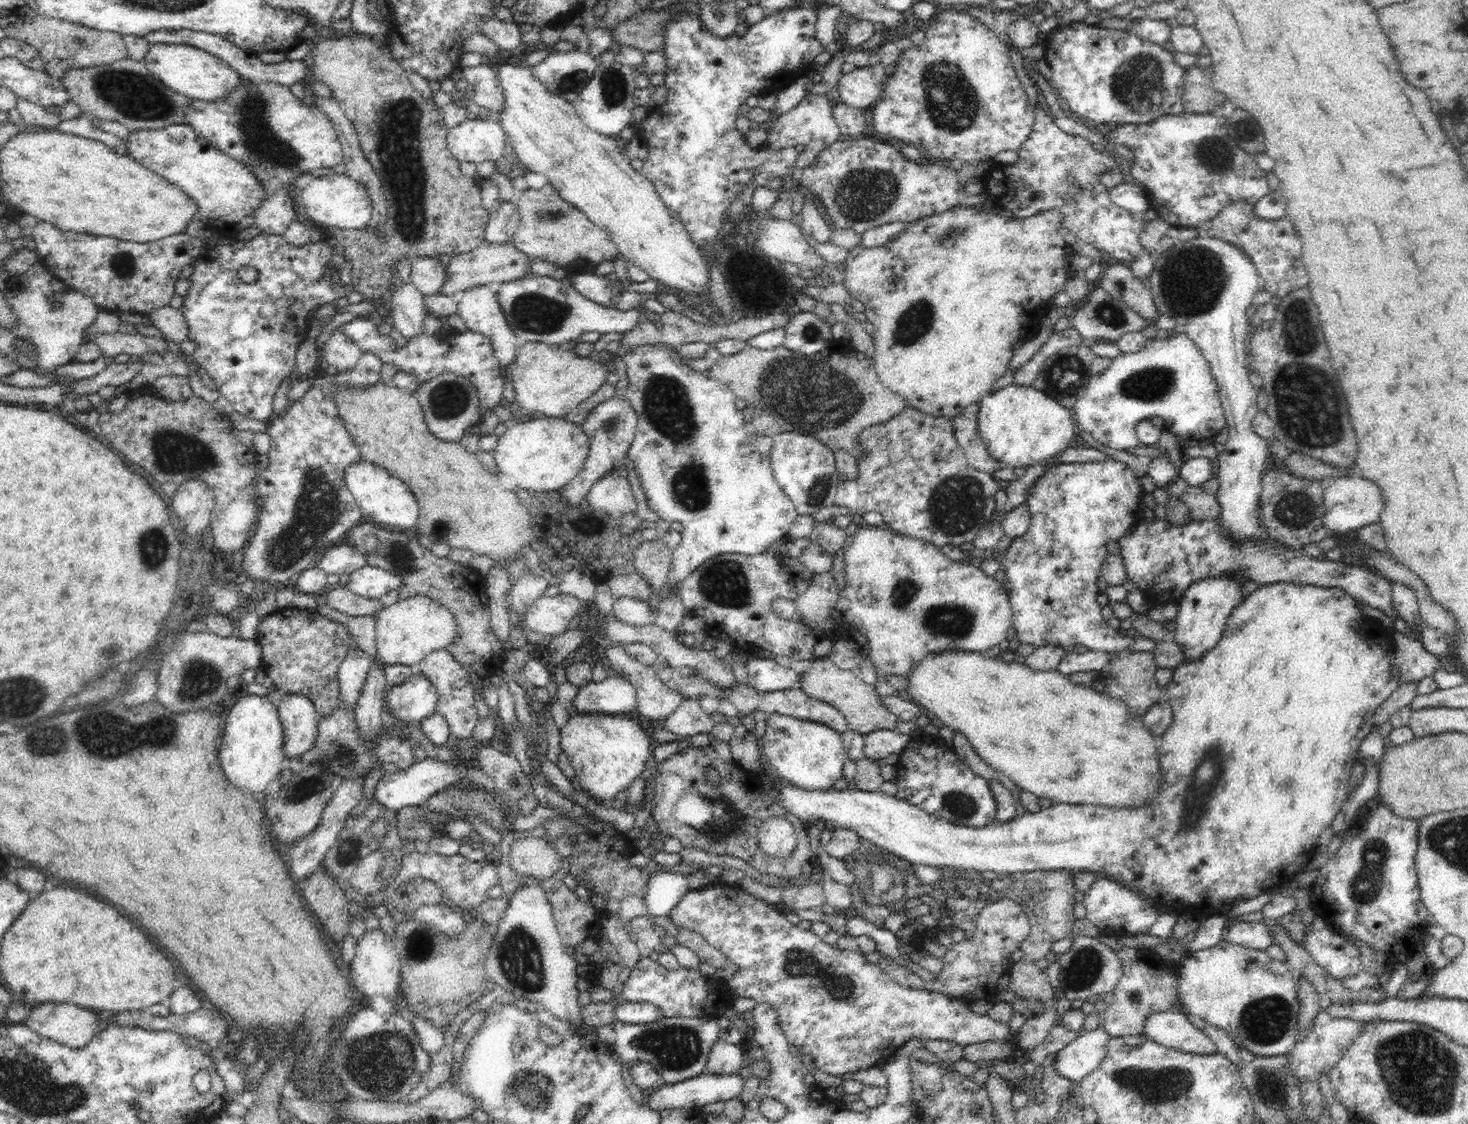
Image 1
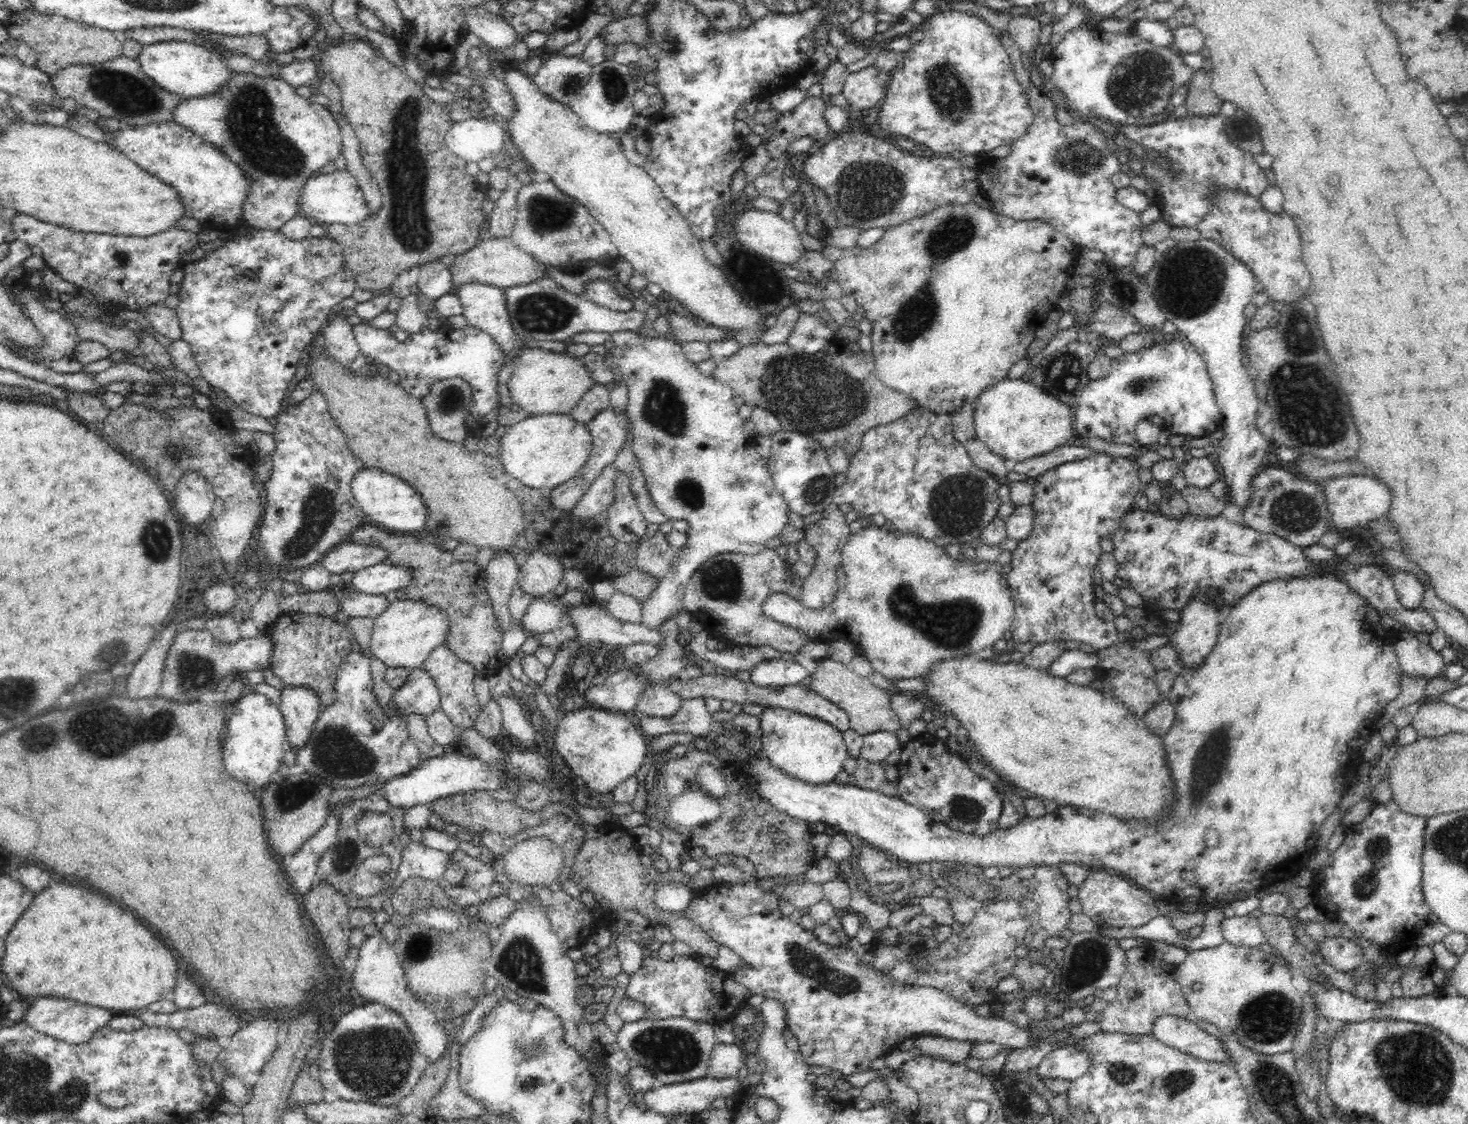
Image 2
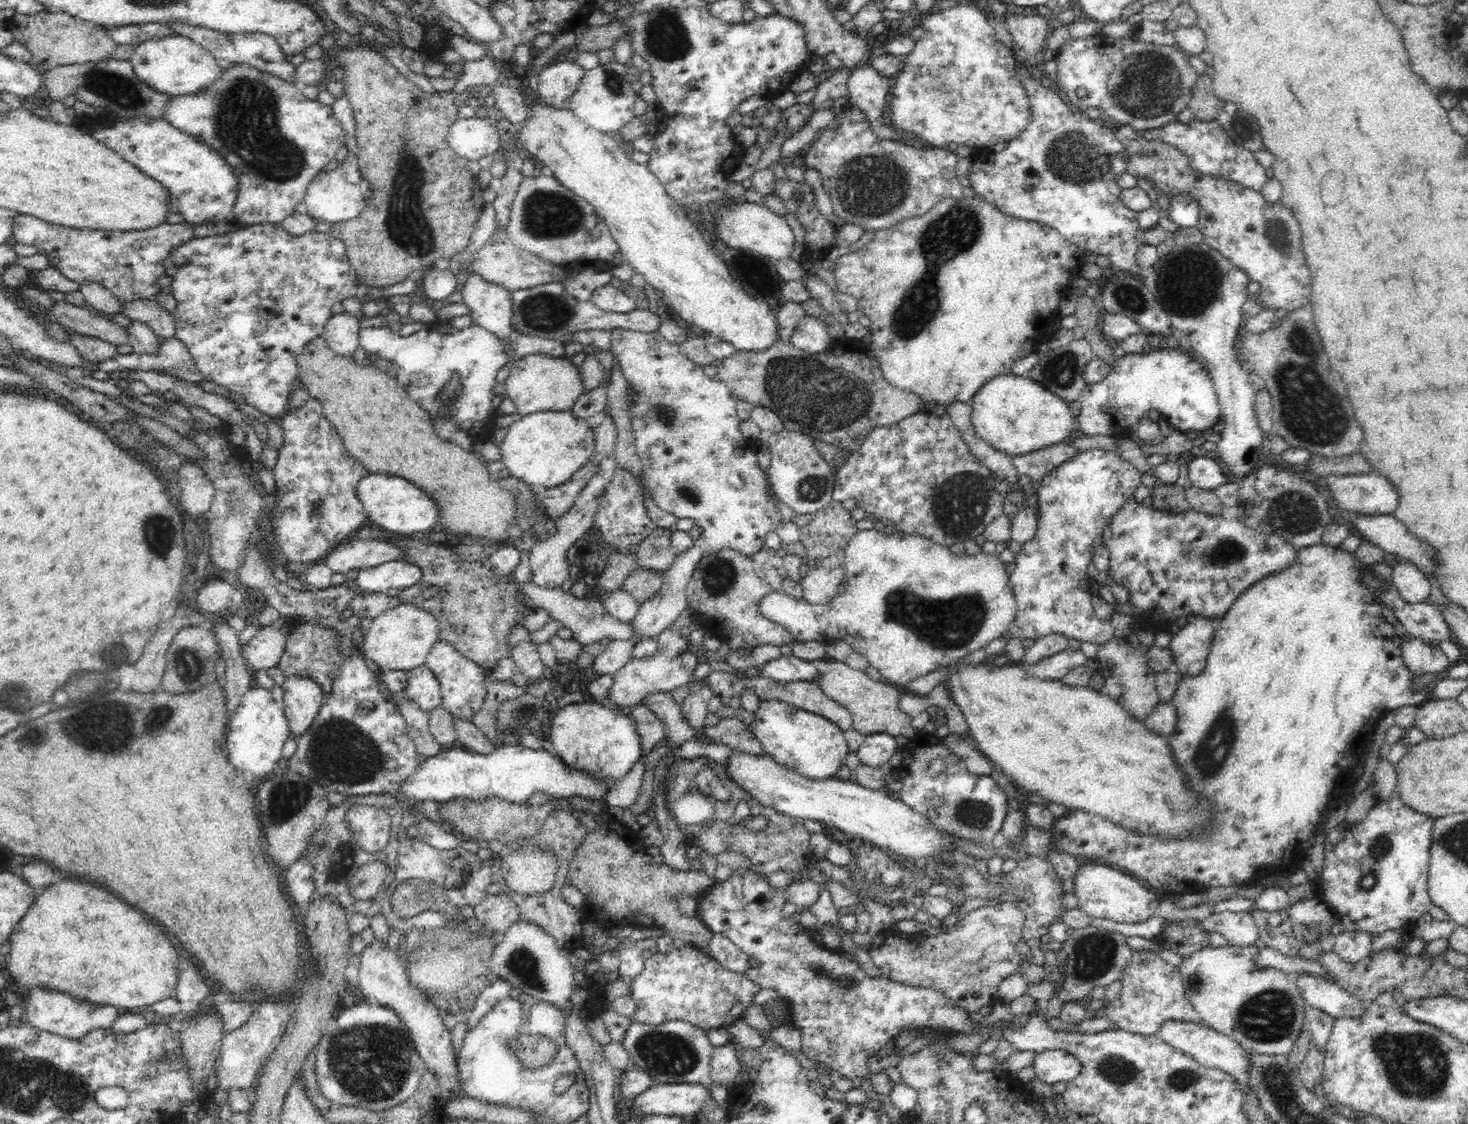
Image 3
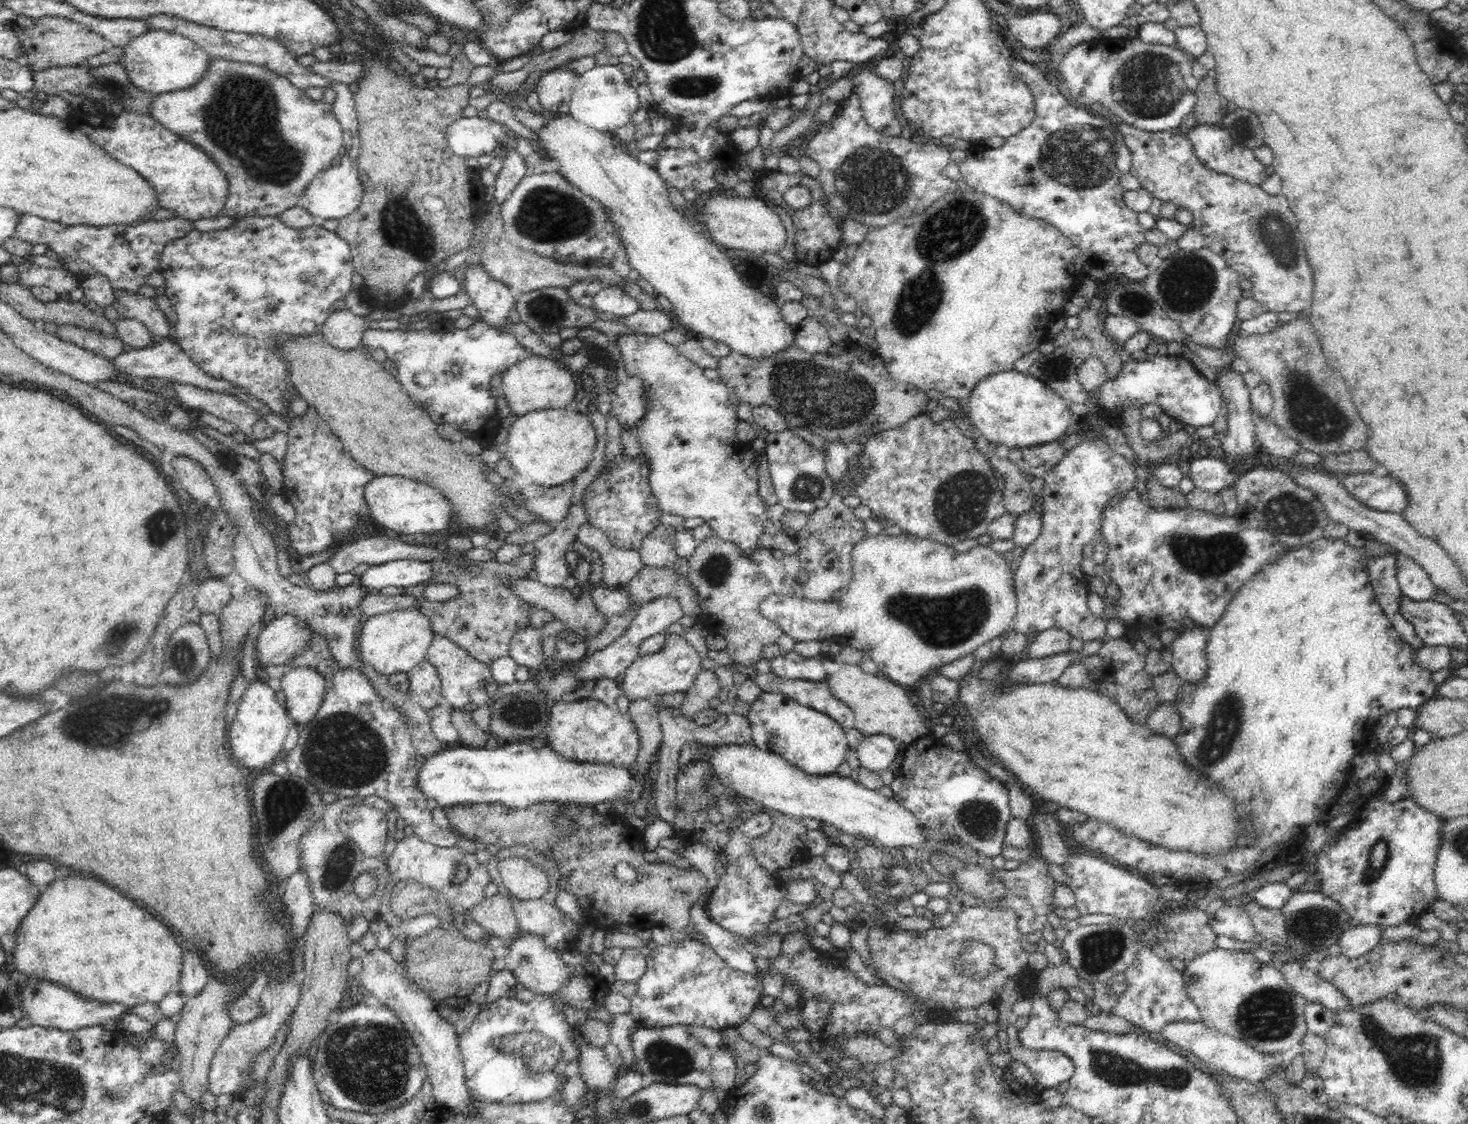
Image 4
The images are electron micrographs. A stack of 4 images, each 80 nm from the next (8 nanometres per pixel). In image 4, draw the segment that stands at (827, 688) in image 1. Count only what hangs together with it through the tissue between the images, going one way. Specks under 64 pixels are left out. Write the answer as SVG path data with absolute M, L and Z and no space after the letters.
M840 664L838 671L825 678L834 698L841 700L854 711L854 728L865 737L888 735L907 745L924 742L930 738L931 722L925 717L922 706L908 699L905 687L878 675L870 675L859 665Z

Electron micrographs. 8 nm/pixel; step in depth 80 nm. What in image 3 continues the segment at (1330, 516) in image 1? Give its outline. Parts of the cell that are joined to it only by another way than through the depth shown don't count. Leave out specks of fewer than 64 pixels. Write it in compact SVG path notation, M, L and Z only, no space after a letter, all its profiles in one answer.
M1345 475L1326 477L1334 498L1333 511L1347 514L1392 514L1398 506L1395 486L1382 476Z

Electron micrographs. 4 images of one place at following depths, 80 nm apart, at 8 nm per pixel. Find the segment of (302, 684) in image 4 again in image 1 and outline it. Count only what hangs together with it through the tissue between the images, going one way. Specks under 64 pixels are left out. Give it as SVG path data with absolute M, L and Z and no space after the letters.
M286 694L280 701L279 719L283 728L286 761L298 758L314 746L319 717L313 702L301 694Z

